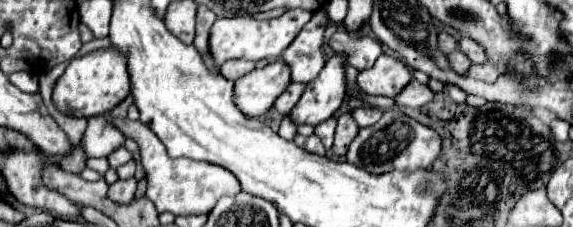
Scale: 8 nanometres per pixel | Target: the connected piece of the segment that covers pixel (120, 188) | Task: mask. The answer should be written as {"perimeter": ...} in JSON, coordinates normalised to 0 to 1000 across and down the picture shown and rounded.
{"perimeter":[[[206,789],[199,815],[192,815],[188,833],[188,868],[202,894],[227,894],[227,877],[234,877],[234,850],[237,850],[237,789]]]}

